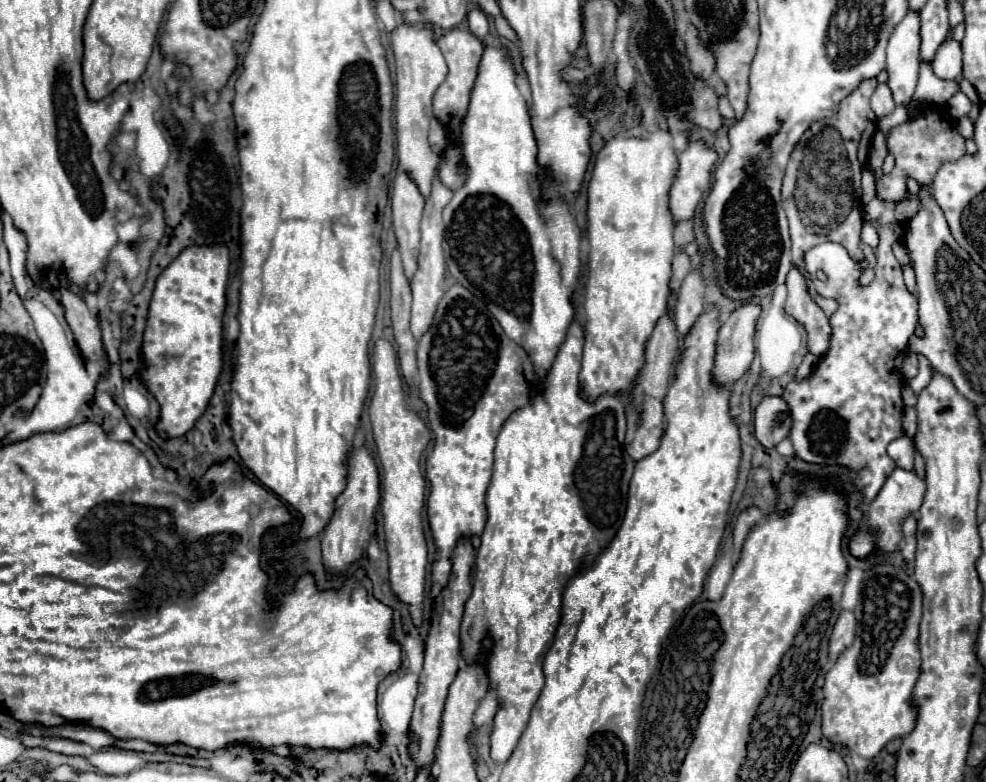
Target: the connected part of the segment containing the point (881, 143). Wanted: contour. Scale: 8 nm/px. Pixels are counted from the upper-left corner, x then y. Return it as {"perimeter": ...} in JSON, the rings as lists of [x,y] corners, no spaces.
{"perimeter":[[[877,132],[873,136],[871,142],[871,150],[869,150],[869,168],[873,172],[877,172],[877,168],[883,168],[883,160],[887,156],[887,148],[885,148],[885,136],[883,132]]]}

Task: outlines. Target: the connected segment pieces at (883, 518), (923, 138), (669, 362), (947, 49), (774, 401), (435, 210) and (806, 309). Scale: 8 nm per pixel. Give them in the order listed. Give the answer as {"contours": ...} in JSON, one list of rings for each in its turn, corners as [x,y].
{"contours":[[[[895,468],[893,474],[887,478],[885,486],[881,488],[881,492],[877,494],[877,498],[873,500],[871,508],[867,510],[865,526],[873,526],[873,528],[877,528],[877,532],[875,534],[857,532],[849,544],[851,554],[857,558],[865,558],[875,546],[879,546],[881,550],[897,550],[897,544],[901,540],[901,522],[907,518],[907,514],[917,512],[917,508],[921,506],[923,494],[925,494],[925,480],[917,478],[915,472],[905,472],[903,468]]],[[[923,104],[921,108],[917,108],[917,116],[889,130],[887,148],[895,158],[895,166],[889,174],[875,178],[875,192],[885,202],[899,202],[907,194],[907,178],[917,180],[919,186],[931,186],[941,164],[957,162],[959,158],[963,158],[965,138],[959,134],[957,120],[951,118],[945,106]]],[[[667,306],[667,312],[657,320],[651,338],[645,344],[645,364],[643,364],[639,376],[633,380],[631,398],[629,398],[629,404],[627,404],[627,440],[625,440],[625,448],[633,456],[633,460],[641,460],[641,458],[649,456],[649,452],[655,452],[657,444],[661,440],[661,432],[665,428],[663,412],[661,412],[661,400],[665,398],[667,384],[671,380],[677,342],[679,342],[679,334],[677,334],[673,316],[669,316],[669,306]]],[[[947,38],[935,58],[933,58],[933,72],[937,78],[955,80],[961,76],[961,44],[953,38]]],[[[767,396],[755,408],[755,436],[765,448],[777,446],[791,430],[789,406],[779,396]]],[[[435,176],[431,196],[425,202],[425,212],[423,212],[423,220],[421,220],[421,252],[419,252],[417,270],[415,270],[413,280],[411,280],[411,290],[413,290],[411,332],[415,338],[419,338],[421,334],[425,334],[429,330],[429,324],[433,322],[433,312],[437,310],[437,302],[443,296],[441,282],[445,280],[445,260],[443,260],[443,248],[441,248],[441,242],[443,242],[441,212],[449,204],[451,198],[453,198],[453,192],[439,180],[439,176]]],[[[791,268],[791,272],[787,274],[787,292],[789,296],[785,302],[785,312],[789,312],[797,322],[805,326],[807,336],[809,336],[807,338],[809,352],[815,354],[817,358],[823,358],[829,350],[831,328],[823,310],[809,296],[801,270]]]]}

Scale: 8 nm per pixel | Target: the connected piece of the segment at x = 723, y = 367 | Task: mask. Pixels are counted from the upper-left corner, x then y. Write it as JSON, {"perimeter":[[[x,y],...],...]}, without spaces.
{"perimeter":[[[747,302],[725,320],[717,338],[717,356],[713,368],[713,380],[717,384],[733,384],[749,370],[755,352],[753,336],[759,316],[761,306]]]}

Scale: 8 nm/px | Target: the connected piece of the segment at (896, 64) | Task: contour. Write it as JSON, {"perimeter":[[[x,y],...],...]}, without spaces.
{"perimeter":[[[911,10],[895,28],[887,44],[887,72],[893,100],[899,106],[907,106],[913,98],[919,76],[919,44],[921,44],[919,12]]]}

